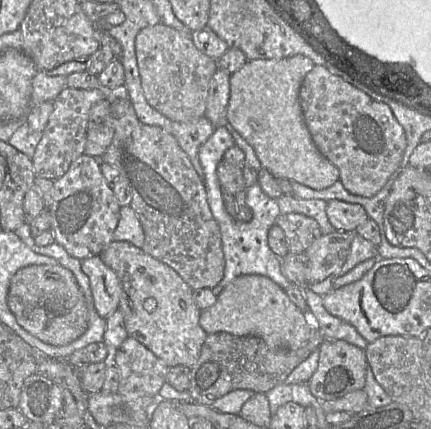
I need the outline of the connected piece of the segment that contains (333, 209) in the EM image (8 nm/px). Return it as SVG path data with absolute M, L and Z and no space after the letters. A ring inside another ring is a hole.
M340 200L328 201L326 214L336 231L346 232L354 232L359 225L369 218L361 205Z

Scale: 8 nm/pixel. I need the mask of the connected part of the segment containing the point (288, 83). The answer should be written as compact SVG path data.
M303 55L247 61L238 71L230 75L227 121L253 148L262 168L274 178L285 178L314 190L323 190L339 180L339 170L318 151L313 143L299 102L303 79L314 66L313 61Z

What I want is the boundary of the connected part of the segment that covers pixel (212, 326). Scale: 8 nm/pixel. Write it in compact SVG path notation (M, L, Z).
M245 274L234 278L217 296L216 302L202 310L199 324L207 334L227 332L235 336L256 336L269 347L296 350L310 337L310 317L270 278Z

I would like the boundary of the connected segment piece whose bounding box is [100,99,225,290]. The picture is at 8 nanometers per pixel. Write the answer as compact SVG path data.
M129 99L110 103L103 123L114 129L114 136L100 157L100 163L109 163L130 183L130 207L137 214L145 235L142 250L173 268L193 290L217 286L224 277L225 268L220 229L209 208L205 183L176 138L159 126L143 124Z

